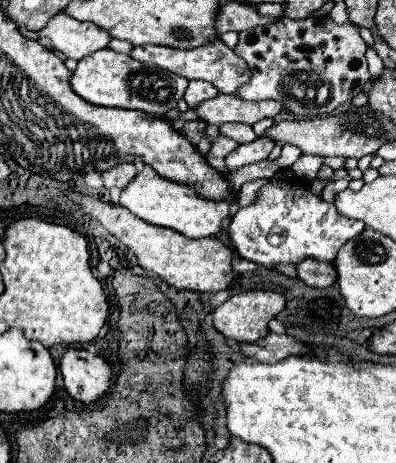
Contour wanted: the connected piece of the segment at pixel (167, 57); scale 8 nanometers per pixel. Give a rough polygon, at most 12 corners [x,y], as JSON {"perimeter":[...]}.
{"perimeter":[[221,39],[201,49],[133,47],[131,57],[231,95],[249,67]]}

